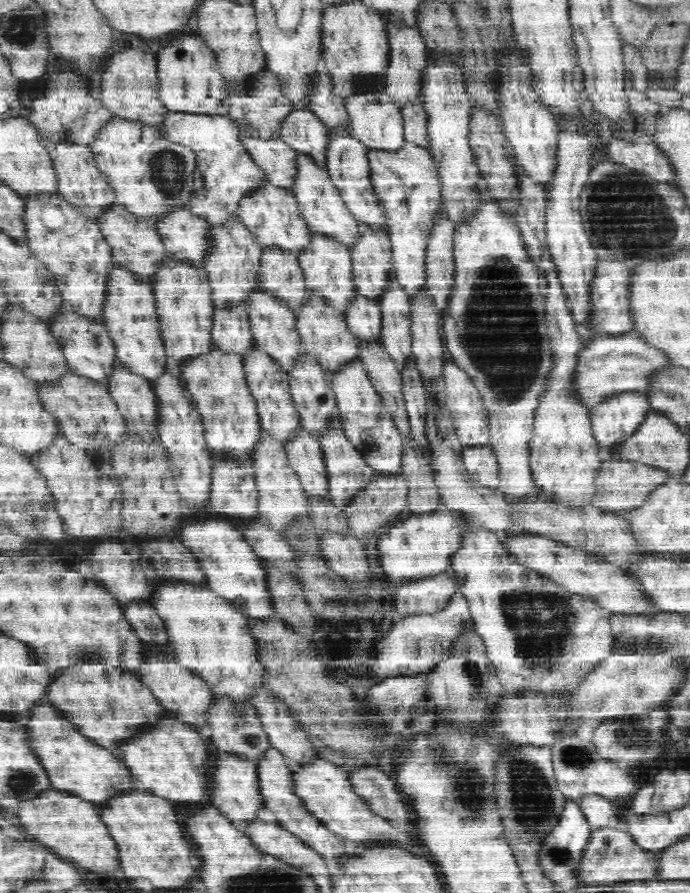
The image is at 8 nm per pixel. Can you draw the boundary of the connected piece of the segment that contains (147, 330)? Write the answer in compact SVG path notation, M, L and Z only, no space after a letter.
M116 269L109 279L109 298L103 321L110 337L116 343L119 363L124 370L138 374L151 383L165 376L167 355L152 286L140 281L128 270Z

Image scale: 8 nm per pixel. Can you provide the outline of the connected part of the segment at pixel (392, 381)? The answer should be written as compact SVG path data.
M362 345L359 358L365 362L374 388L382 397L383 406L393 418L403 444L410 444L413 435L403 396L404 378L386 349L381 345Z

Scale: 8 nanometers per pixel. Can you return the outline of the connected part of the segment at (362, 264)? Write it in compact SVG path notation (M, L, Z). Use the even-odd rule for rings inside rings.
M367 230L362 236L362 242L354 246L350 253L354 261L354 281L356 281L357 293L380 304L389 290L388 286L396 281L394 261L392 261L392 241L389 235L378 230Z

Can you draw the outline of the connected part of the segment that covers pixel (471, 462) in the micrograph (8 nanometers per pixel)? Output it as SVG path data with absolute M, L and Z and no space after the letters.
M488 444L463 447L463 465L476 484L494 489L499 483L499 464L494 449Z

